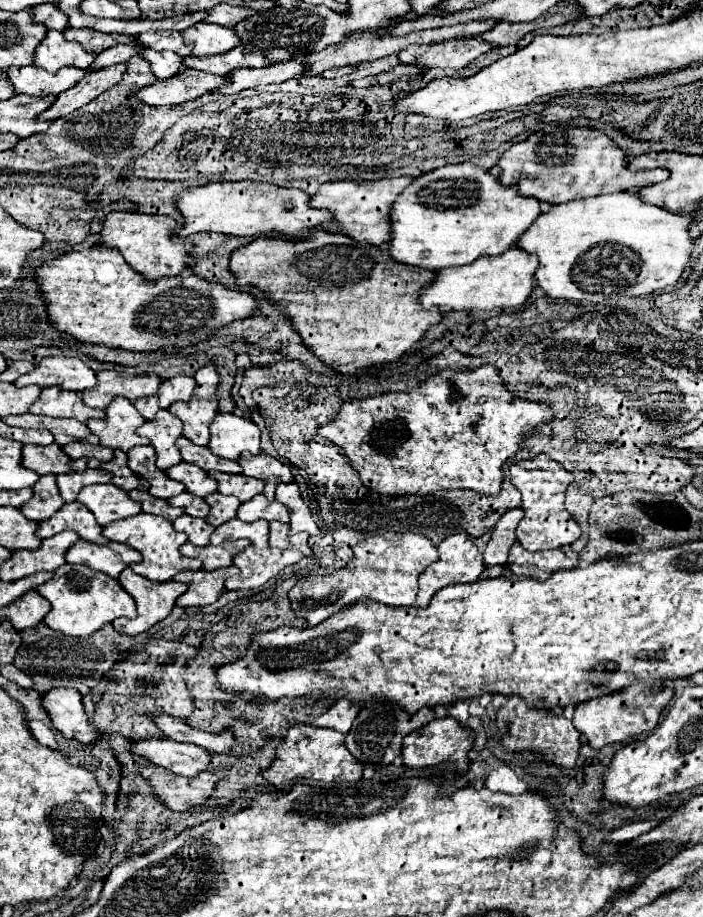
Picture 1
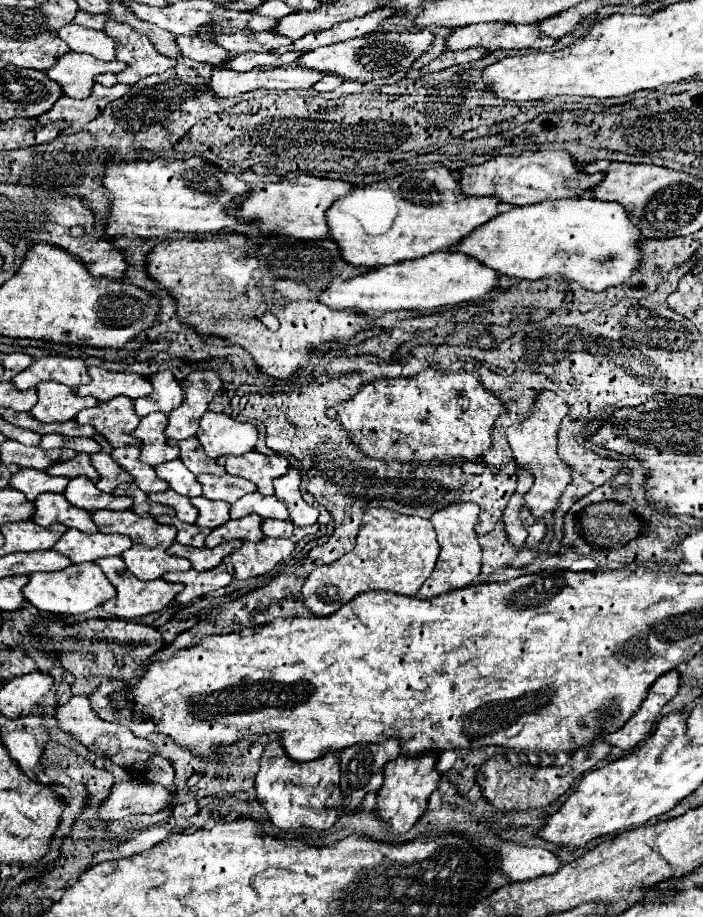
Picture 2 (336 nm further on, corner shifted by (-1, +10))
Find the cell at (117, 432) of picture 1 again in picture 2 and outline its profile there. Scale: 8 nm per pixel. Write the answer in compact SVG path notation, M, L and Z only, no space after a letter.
M116 396L108 402L100 402L94 408L80 410L76 414L78 424L90 424L102 434L112 448L118 446L140 446L140 440L132 436L140 418L134 412L134 404L126 396Z

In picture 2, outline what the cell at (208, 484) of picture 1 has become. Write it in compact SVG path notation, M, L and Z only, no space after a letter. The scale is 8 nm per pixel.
M172 460L172 462L164 462L160 466L154 468L156 476L164 482L168 482L168 486L180 494L180 496L200 496L202 488L200 484L196 484L196 476L192 472L188 472L188 468L180 462L180 460Z

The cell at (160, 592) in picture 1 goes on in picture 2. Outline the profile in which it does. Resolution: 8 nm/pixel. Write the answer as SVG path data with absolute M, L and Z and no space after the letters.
M112 556L112 558L100 558L96 560L96 564L102 568L102 572L106 574L106 578L110 580L110 584L116 588L116 598L114 600L108 600L102 604L104 612L108 612L110 616L116 616L116 618L122 618L122 620L132 620L132 618L142 618L142 616L148 616L152 612L160 612L162 608L166 608L174 598L176 594L182 592L182 584L170 584L170 582L164 582L162 578L158 580L150 580L150 582L140 582L138 578L134 578L124 560L120 556Z

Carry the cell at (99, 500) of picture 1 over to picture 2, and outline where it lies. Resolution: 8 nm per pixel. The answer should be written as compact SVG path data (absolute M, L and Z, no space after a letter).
M72 478L64 490L64 496L72 506L88 510L88 512L94 512L100 508L104 510L130 510L132 508L130 498L100 492L96 484L88 478Z

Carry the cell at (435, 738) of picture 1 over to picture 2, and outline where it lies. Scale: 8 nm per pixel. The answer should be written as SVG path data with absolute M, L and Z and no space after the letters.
M424 754L420 758L410 756L398 756L396 760L388 762L384 766L384 784L378 790L378 802L376 802L376 816L392 828L394 834L408 832L416 820L426 812L430 794L438 788L440 774L434 770L436 756Z

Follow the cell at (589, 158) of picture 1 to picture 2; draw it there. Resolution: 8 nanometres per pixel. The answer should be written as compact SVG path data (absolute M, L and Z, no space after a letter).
M544 150L544 152L522 152L518 156L496 156L478 166L464 166L460 172L460 190L464 196L494 196L500 202L514 206L528 206L544 200L578 198L588 188L602 182L602 174L584 174L568 152Z

